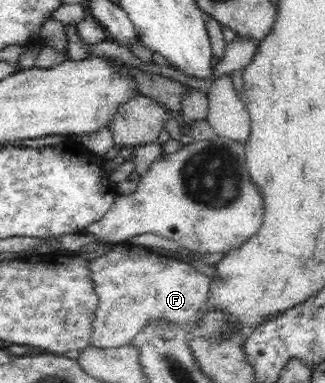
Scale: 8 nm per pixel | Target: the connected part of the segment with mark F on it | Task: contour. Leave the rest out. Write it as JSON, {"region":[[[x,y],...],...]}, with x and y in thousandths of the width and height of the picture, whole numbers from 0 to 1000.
{"region":[[[400,632],[351,634],[323,663],[268,681],[268,695],[302,778],[274,888],[289,906],[403,901],[422,872],[477,838],[585,854],[618,825],[646,760],[643,726],[588,692]]]}

